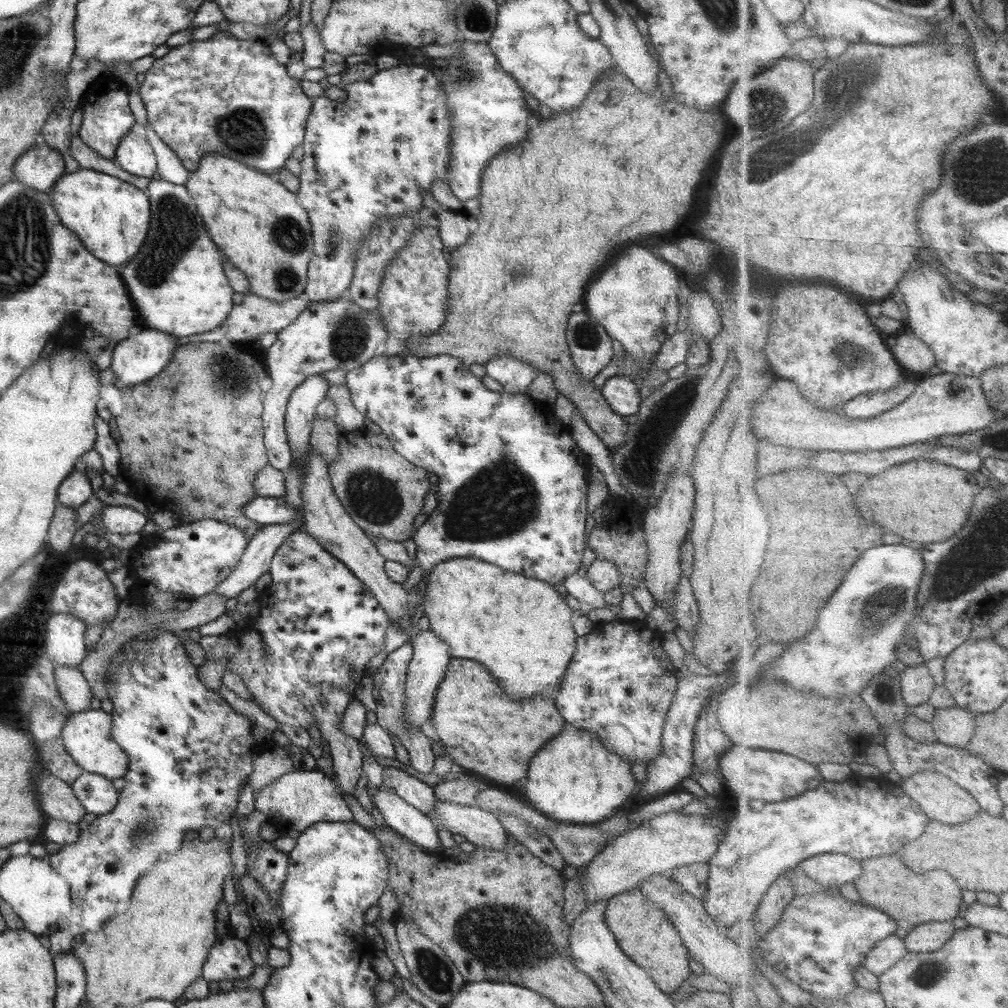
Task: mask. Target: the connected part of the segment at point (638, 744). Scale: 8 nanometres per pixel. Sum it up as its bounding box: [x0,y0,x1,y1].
[554,619,678,765]

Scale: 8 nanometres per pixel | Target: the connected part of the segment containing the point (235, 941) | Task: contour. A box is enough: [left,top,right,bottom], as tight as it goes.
[202,931,254,982]

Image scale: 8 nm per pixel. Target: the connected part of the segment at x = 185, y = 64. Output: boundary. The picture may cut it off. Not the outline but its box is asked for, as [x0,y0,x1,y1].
[139,27,313,174]

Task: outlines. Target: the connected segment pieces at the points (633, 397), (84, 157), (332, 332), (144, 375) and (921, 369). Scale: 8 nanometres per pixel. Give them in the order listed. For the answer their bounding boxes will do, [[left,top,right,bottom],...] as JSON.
[[601,375,642,417],[68,134,151,192],[262,296,393,473],[109,326,180,390],[892,333,939,375]]

